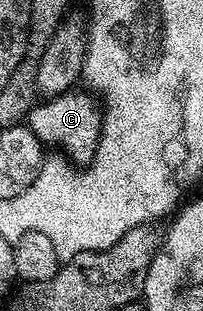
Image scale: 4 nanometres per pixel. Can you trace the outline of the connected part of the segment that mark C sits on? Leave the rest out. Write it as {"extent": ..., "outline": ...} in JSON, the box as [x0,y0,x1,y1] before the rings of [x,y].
{"extent":[28,89,102,164],"outline":[[[71,89],[62,95],[51,95],[35,102],[28,114],[30,131],[43,145],[55,143],[64,152],[65,158],[71,164],[89,164],[98,147],[98,138],[102,132],[102,112],[100,103],[89,90]]]}

